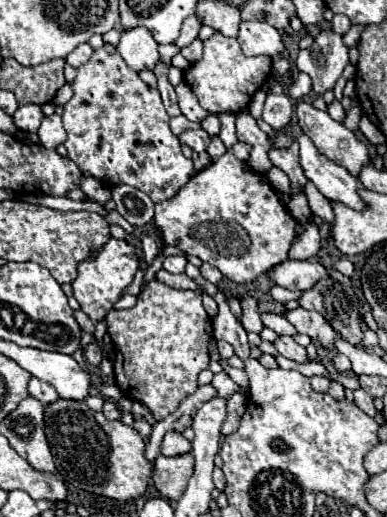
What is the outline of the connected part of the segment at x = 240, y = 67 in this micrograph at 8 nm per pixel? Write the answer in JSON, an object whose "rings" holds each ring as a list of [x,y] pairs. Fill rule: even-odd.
{"rings":[[[214,33],[204,41],[204,55],[184,71],[184,83],[210,113],[238,113],[250,105],[254,93],[268,81],[272,71],[270,57],[246,57],[234,37]]]}

